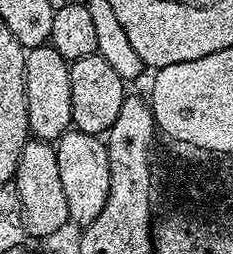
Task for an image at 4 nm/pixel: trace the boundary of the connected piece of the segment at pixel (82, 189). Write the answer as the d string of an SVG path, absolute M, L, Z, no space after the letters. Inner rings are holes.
M68 128L54 147L65 200L69 203L69 219L72 223L76 222L76 227L88 226L97 220L101 208L105 208L105 200L109 200L109 152L106 141L100 135Z

